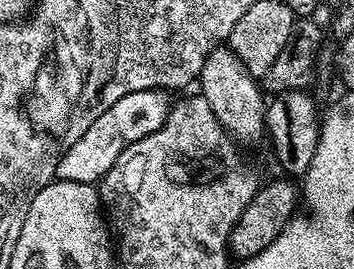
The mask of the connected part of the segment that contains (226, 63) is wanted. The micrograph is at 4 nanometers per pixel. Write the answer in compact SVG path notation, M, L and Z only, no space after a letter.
M216 47L205 59L203 69L199 72L197 85L200 85L201 95L213 107L213 115L223 125L224 131L236 142L244 146L251 145L254 141L264 140L265 137L265 93L260 82L254 77L250 77L244 69L241 59L230 47Z

